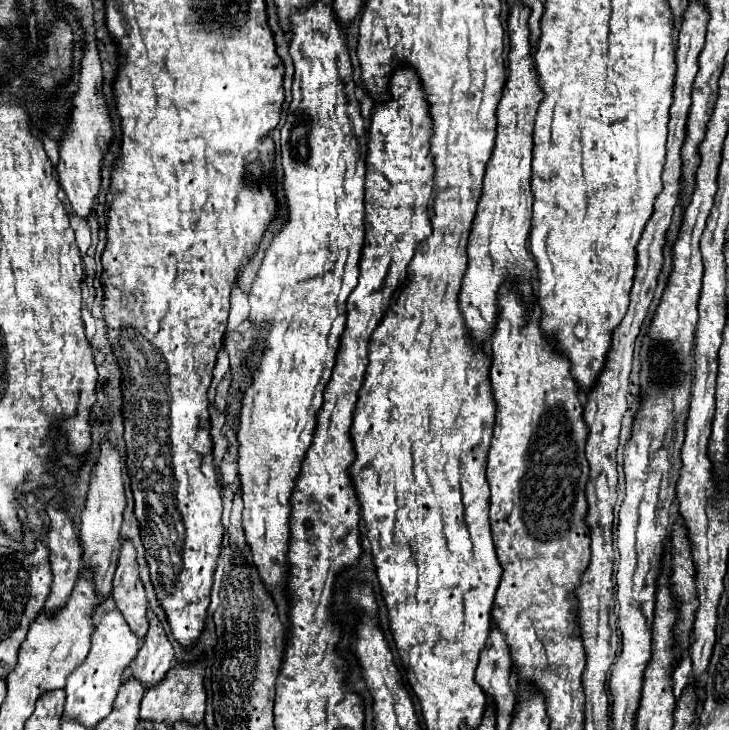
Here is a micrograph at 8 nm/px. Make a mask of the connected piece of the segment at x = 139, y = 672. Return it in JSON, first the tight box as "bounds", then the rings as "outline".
{"bounds":[124,614,174,688],"outline":[[[148,614],[148,620],[150,630],[144,638],[144,644],[138,650],[132,664],[128,664],[128,668],[124,670],[124,680],[134,676],[146,688],[158,684],[174,662],[174,650],[166,632],[162,630],[162,622],[154,614]]]}

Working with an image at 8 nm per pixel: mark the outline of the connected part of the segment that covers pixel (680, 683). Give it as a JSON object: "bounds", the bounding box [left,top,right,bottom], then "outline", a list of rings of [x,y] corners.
{"bounds":[673,655,692,698],"outline":[[[689,655],[684,656],[673,672],[673,692],[675,698],[682,696],[682,690],[690,683],[692,675],[692,660]]]}

